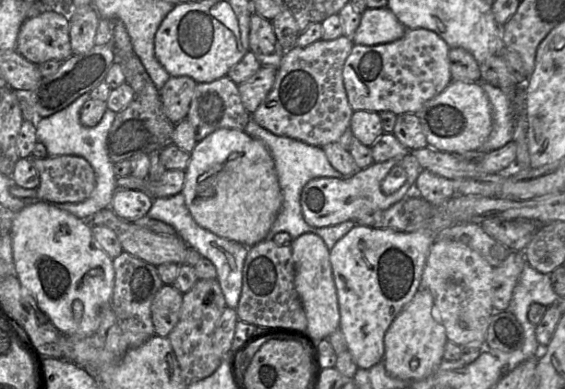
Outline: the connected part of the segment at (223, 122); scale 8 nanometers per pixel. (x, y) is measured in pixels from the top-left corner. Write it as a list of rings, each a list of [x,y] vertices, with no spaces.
[[[225,76],[210,83],[196,85],[186,119],[192,125],[196,141],[199,142],[222,128],[245,131],[251,115],[242,103],[238,85]]]

